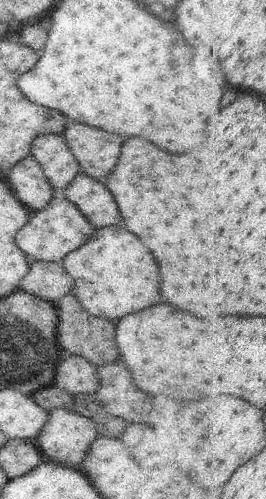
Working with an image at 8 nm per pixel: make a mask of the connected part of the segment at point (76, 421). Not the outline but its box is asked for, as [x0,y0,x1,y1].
[36,409,97,468]

